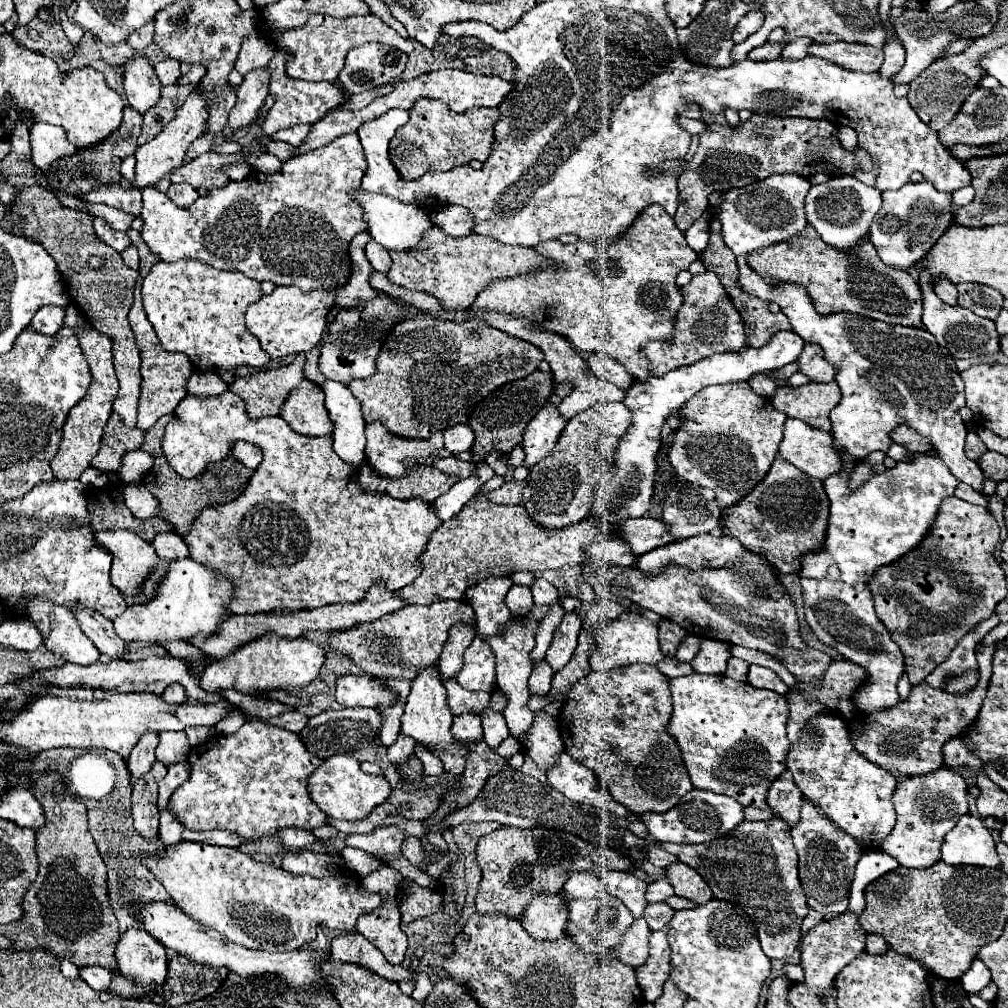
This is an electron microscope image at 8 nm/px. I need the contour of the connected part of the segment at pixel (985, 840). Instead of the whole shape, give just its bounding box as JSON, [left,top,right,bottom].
[943,815,1001,867]

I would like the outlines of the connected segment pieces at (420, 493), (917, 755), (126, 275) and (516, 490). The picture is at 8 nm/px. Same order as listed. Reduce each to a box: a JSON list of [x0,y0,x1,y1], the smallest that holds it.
[[359,461,457,503],[851,641,995,781],[13,185,141,427],[489,481,525,505]]

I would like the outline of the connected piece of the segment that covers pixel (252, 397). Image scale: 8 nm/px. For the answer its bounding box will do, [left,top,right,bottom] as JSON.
[229,355,305,419]

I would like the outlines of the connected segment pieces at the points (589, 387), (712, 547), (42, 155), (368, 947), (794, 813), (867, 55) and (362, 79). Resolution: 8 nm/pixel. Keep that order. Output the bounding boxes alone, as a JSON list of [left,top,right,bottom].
[[479,309,625,419],[637,535,747,575],[31,123,77,171],[331,933,411,983],[767,773,803,827],[809,43,883,73],[339,43,407,93]]

